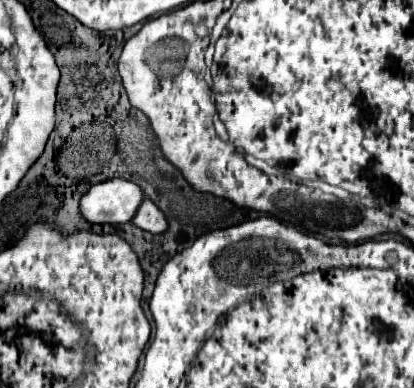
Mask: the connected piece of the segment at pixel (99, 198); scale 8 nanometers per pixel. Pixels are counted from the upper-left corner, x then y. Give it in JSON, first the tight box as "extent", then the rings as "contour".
{"extent":[80,178,144,224],"contour":[[[112,178],[94,184],[80,198],[80,216],[90,224],[124,224],[136,214],[144,192],[138,184]]]}

